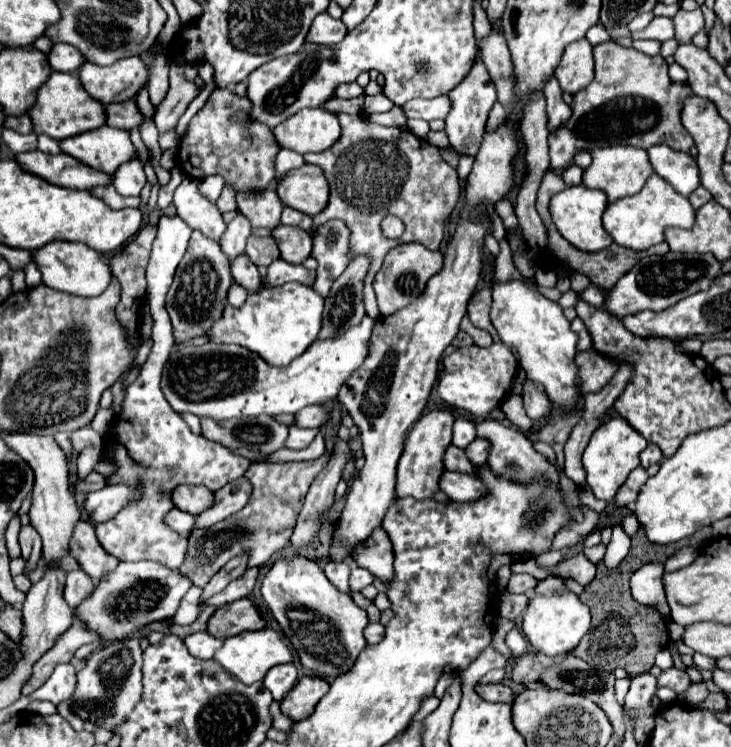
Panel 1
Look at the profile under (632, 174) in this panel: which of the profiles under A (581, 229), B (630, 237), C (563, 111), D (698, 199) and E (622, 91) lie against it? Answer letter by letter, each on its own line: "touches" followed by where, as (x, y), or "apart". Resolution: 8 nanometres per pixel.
A: touches (597, 189)
B: touches (634, 193)
C: apart
D: apart
E: touches (620, 144)

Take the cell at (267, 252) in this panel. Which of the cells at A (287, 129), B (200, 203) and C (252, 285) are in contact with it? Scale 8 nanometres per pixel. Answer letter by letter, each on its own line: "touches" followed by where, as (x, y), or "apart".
A: apart
B: apart
C: touches (250, 260)

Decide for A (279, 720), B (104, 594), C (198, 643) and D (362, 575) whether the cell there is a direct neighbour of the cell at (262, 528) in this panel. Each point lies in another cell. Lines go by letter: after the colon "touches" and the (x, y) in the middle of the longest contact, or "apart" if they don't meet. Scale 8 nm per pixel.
A: apart
B: touches (186, 576)
C: apart
D: apart

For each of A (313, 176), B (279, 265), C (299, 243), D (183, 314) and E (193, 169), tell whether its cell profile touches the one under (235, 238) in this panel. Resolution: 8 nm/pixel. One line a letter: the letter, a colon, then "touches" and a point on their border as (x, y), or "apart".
A: apart
B: apart
C: apart
D: touches (224, 252)
E: apart

